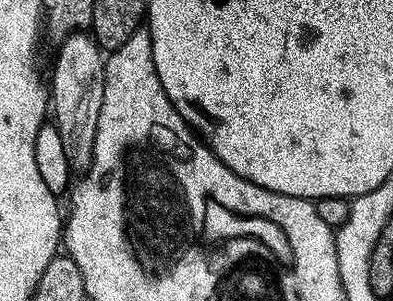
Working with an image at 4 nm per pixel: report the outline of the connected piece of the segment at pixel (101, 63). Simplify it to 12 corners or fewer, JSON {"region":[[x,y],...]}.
{"region":[[67,35],[49,106],[72,171],[95,160],[105,54]]}

